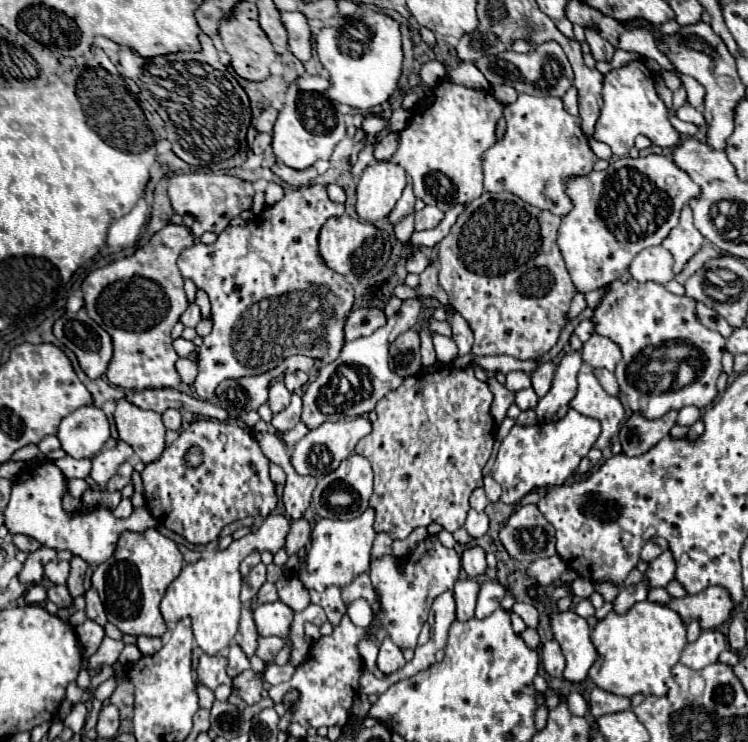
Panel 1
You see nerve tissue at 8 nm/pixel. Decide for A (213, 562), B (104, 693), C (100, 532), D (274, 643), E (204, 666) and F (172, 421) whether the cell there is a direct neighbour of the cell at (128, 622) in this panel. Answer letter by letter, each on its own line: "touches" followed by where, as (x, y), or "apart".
A: touches (164, 595)
B: apart
C: touches (117, 540)
D: apart
E: apart
F: apart

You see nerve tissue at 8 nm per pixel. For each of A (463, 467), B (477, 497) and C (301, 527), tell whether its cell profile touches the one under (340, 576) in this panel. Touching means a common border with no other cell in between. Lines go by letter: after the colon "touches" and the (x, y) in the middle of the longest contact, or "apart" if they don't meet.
A: touches (374, 518)
B: apart
C: touches (310, 537)

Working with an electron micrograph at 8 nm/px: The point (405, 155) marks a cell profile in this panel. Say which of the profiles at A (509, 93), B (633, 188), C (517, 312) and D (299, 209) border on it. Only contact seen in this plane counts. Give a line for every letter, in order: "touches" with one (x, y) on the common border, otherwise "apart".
A: touches (496, 98)
B: apart
C: touches (474, 199)
D: apart

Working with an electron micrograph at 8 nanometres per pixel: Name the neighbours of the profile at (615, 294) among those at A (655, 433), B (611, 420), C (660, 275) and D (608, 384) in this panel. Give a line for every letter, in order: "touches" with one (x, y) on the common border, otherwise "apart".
A: touches (653, 418)
B: touches (623, 402)
C: touches (646, 281)
D: touches (617, 383)

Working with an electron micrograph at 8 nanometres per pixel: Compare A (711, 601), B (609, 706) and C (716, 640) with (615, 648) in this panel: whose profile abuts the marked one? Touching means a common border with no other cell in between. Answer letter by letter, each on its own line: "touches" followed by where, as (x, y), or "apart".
A: touches (677, 613)
B: touches (611, 692)
C: touches (681, 651)

